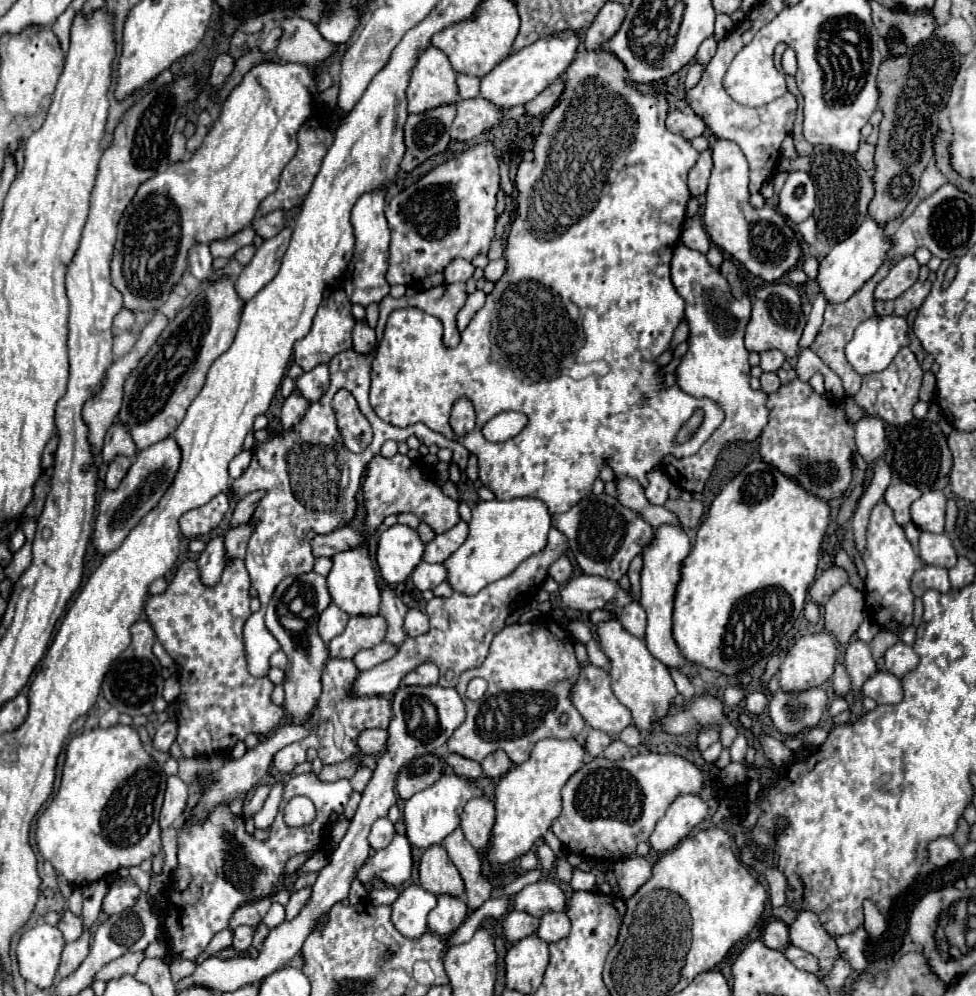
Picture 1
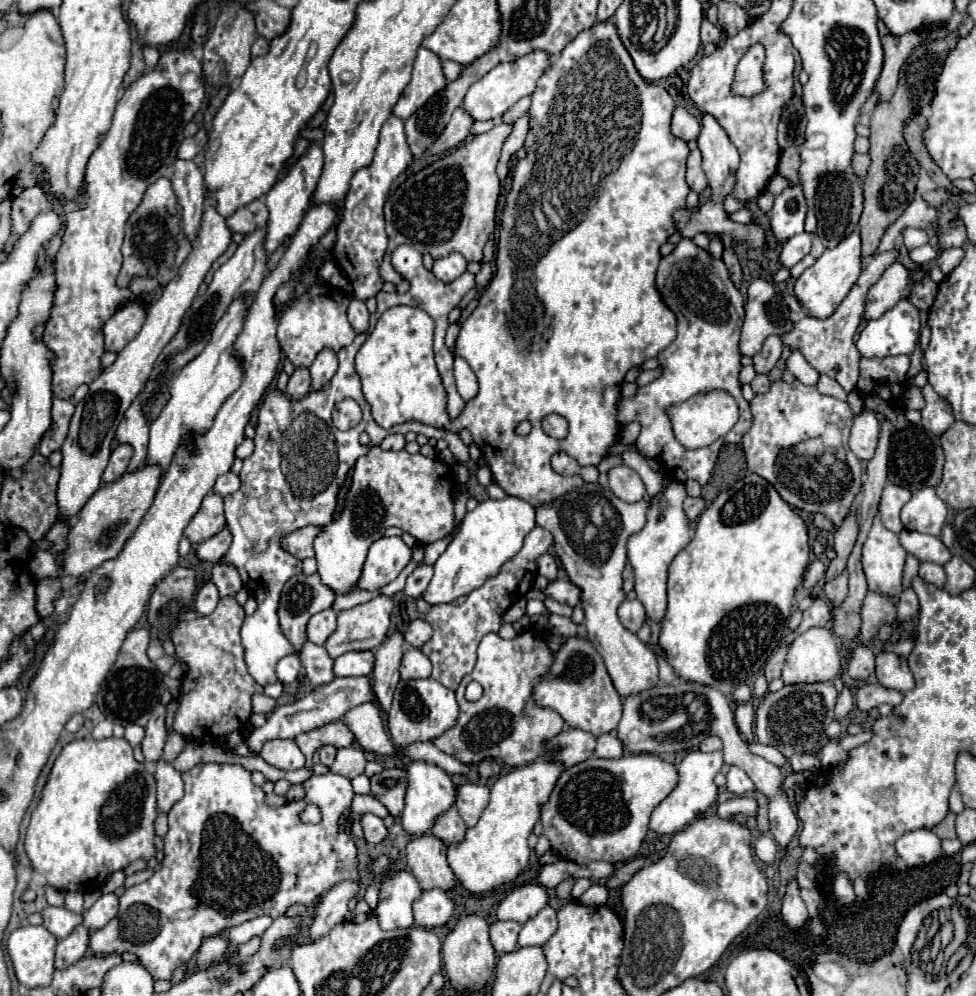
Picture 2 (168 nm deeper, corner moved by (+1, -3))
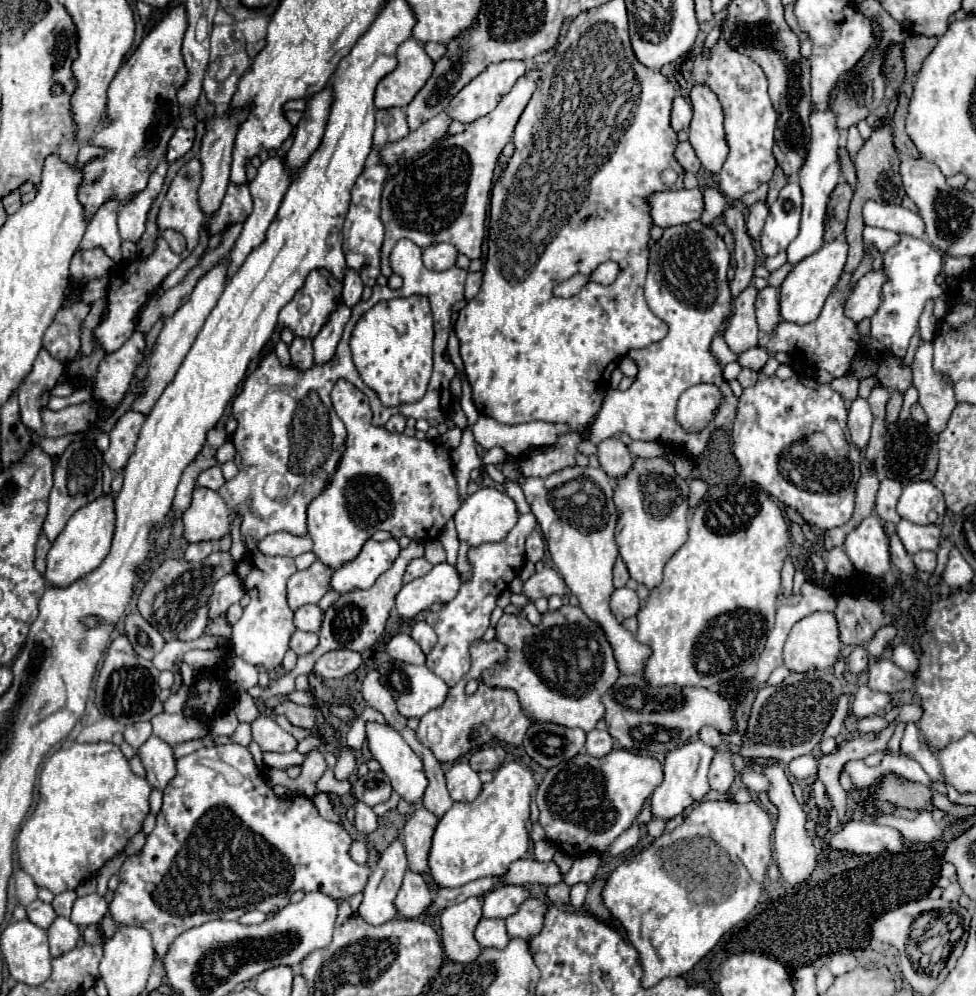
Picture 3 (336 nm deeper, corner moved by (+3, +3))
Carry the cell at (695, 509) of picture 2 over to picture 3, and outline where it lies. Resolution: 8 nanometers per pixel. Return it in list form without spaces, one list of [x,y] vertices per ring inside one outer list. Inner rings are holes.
[[[692,480],[690,482],[690,506],[696,506],[698,500],[706,494],[708,484],[704,480]]]

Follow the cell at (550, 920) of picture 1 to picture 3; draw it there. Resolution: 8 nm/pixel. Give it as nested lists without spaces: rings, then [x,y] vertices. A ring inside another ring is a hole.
[[[528,898],[526,902],[522,902],[522,906],[518,906],[514,914],[510,914],[510,918],[506,918],[508,936],[510,938],[518,936],[524,940],[532,938],[534,934],[540,932],[544,914],[546,914],[546,904],[536,898]]]

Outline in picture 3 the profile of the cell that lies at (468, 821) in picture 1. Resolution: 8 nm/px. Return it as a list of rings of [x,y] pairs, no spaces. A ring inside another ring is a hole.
[[[454,762],[446,772],[446,786],[454,802],[472,802],[478,796],[482,782],[468,762]]]

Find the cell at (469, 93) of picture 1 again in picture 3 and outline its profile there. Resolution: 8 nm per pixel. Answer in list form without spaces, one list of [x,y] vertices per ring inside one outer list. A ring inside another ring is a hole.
[[[424,42],[422,46],[424,46],[426,54],[428,54],[432,60],[440,60],[440,58],[444,56],[444,52],[446,52],[446,48],[444,48],[442,44],[438,44],[438,42]]]

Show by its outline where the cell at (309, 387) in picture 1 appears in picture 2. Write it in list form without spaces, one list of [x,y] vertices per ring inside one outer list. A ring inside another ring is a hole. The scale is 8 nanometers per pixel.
[[[322,350],[314,364],[310,366],[310,376],[312,376],[312,390],[320,390],[324,388],[332,376],[336,374],[336,368],[338,368],[338,360],[336,360],[336,354],[332,350]]]

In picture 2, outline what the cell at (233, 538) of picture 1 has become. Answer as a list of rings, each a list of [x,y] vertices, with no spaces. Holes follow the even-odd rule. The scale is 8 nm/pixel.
[[[216,562],[214,568],[212,568],[212,576],[210,578],[216,584],[220,596],[234,596],[242,588],[240,574],[236,572],[236,568],[232,568],[232,564]]]

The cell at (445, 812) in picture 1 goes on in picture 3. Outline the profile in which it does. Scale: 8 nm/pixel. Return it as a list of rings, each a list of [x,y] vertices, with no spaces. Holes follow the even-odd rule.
[[[366,722],[366,740],[368,740],[368,748],[374,756],[374,760],[380,762],[384,774],[390,778],[392,788],[410,804],[416,804],[422,800],[424,790],[428,786],[428,780],[422,772],[422,760],[410,750],[410,746],[402,740],[402,736],[390,728],[388,724],[378,724],[378,722]]]

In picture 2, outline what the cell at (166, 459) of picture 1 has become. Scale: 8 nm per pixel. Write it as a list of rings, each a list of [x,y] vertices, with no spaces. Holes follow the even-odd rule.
[[[144,464],[134,472],[124,472],[110,486],[102,486],[84,504],[76,524],[72,524],[72,530],[68,534],[68,550],[62,562],[62,572],[78,578],[90,574],[106,560],[116,558],[124,544],[128,542],[128,538],[132,536],[132,532],[136,530],[136,526],[140,524],[140,520],[144,518],[144,512],[148,512],[148,508],[152,506],[160,480],[162,480],[160,468],[156,468],[156,464]]]

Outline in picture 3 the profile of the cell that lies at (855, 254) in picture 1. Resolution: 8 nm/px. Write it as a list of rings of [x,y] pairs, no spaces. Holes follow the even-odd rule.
[[[836,238],[834,242],[824,244],[818,252],[810,254],[808,258],[804,258],[802,262],[798,262],[792,268],[792,272],[784,278],[784,282],[780,286],[780,316],[782,316],[782,320],[794,322],[794,324],[808,324],[814,318],[818,318],[828,294],[832,292],[838,278],[842,276],[846,252],[848,252],[846,240]]]

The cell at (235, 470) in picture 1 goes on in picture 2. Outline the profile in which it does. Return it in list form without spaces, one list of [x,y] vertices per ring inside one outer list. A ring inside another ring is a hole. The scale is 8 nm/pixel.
[[[230,470],[226,474],[222,474],[216,484],[214,484],[214,492],[218,492],[220,496],[226,496],[226,494],[232,494],[240,488],[240,478]]]

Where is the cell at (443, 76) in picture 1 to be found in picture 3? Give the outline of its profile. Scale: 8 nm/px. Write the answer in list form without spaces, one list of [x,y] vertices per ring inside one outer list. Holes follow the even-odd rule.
[[[414,38],[398,46],[396,58],[398,66],[378,82],[374,92],[374,106],[380,110],[392,106],[406,108],[434,70],[434,62]]]

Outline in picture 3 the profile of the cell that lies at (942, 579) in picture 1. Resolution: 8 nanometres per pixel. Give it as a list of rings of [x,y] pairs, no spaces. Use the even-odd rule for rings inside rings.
[[[918,552],[912,556],[912,560],[922,572],[934,572],[936,568],[936,552]]]

